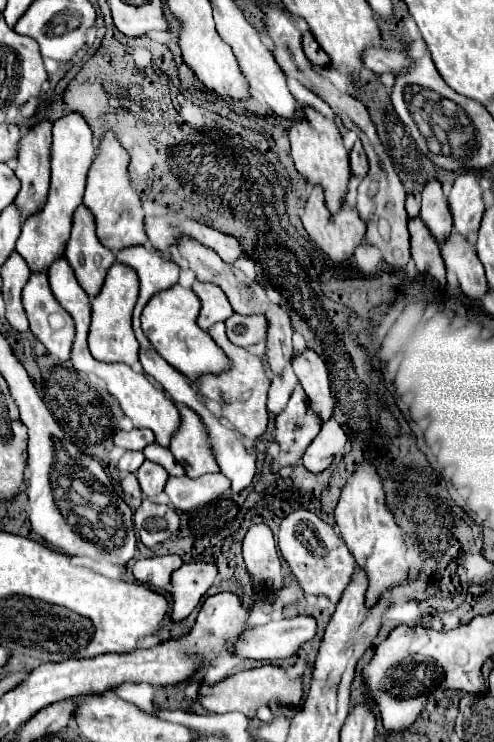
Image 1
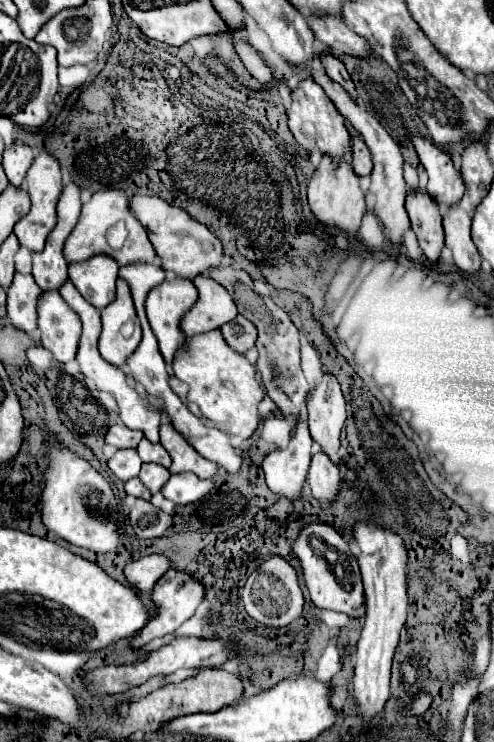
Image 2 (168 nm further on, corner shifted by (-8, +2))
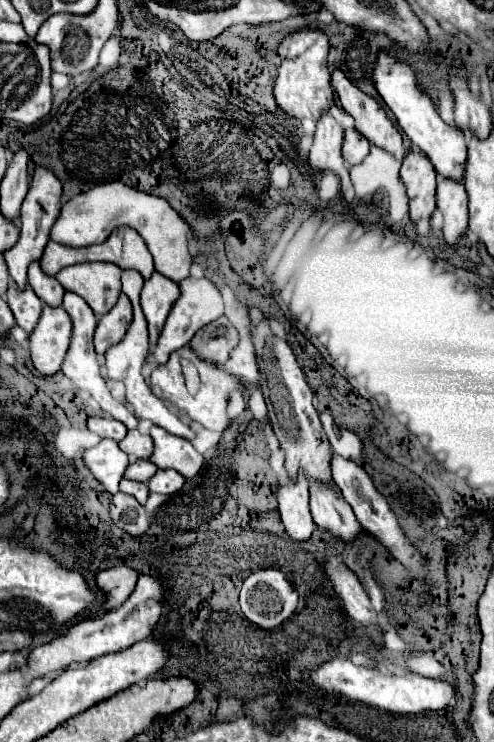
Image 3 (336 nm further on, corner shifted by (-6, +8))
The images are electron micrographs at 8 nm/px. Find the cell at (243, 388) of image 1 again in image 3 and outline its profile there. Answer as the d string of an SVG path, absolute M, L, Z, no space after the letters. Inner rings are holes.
M186 346L170 354L170 360L166 364L154 368L150 376L150 388L154 386L162 392L164 402L170 402L174 408L186 412L190 420L216 432L224 432L224 428L230 424L230 418L226 414L228 394L232 390L242 390L242 384L232 374L224 372L218 366L210 366L210 362L202 362L200 358L194 358L194 354L186 350ZM192 380L196 380L194 388L188 386L192 384Z

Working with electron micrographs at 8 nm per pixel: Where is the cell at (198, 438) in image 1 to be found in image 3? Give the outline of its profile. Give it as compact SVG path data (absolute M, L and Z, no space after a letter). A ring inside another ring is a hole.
M158 426L150 428L150 436L154 440L154 452L150 456L150 462L154 462L158 468L172 468L188 480L198 474L204 458L194 450L188 440L168 434L164 428Z

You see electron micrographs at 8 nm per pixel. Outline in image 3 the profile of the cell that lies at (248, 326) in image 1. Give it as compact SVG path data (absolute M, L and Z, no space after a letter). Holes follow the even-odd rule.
M224 316L198 330L194 338L188 342L188 346L200 360L216 366L228 360L228 354L236 344L238 344L238 332Z

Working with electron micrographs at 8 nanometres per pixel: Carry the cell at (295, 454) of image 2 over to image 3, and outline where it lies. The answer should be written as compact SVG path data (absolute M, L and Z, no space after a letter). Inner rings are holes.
M298 478L296 484L290 482L286 488L278 488L280 520L286 528L286 534L294 540L310 540L314 532L308 498L310 492L306 478Z

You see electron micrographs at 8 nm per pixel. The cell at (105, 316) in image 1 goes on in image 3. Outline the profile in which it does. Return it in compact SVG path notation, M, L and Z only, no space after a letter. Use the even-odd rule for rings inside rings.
M122 294L118 304L108 314L98 318L98 326L94 332L94 346L96 346L98 356L104 356L104 352L112 344L116 344L116 342L120 342L120 338L124 338L130 318L132 318L132 306L130 306L130 300Z

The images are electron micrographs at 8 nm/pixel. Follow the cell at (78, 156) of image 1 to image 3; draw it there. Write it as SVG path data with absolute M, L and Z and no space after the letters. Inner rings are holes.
M38 262L30 264L28 270L28 284L32 286L34 294L48 306L60 306L62 304L62 284L56 278L46 278L38 266Z

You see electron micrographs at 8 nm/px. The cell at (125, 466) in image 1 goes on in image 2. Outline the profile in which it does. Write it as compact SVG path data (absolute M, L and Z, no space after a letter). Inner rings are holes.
M118 450L116 456L108 460L108 468L110 468L122 482L138 476L140 464L142 464L142 460L140 460L140 456L138 456L136 450Z

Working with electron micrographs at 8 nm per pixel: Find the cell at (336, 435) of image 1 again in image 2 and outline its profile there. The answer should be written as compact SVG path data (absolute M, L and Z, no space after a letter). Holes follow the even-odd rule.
M320 450L312 456L312 464L308 470L308 486L314 498L322 502L334 502L340 488L340 468L330 456Z

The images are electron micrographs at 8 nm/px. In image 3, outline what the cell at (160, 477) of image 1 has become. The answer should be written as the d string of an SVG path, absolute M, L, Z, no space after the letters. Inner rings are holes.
M134 460L134 462L126 468L124 478L136 480L136 482L148 482L148 480L154 476L156 470L158 470L158 468L156 468L150 460Z

